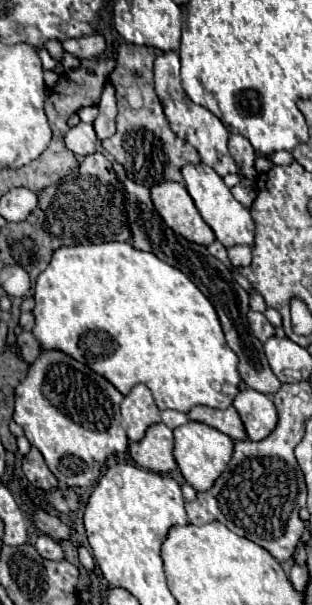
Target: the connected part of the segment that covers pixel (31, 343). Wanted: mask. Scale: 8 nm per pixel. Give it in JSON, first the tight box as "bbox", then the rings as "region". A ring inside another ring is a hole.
{"bbox":[17,331,42,364],"region":[[[23,331],[18,335],[17,344],[20,346],[21,352],[24,354],[24,360],[26,360],[28,364],[32,364],[32,362],[38,358],[38,354],[42,352],[42,350],[40,350],[40,342],[36,340],[31,331]]]}

